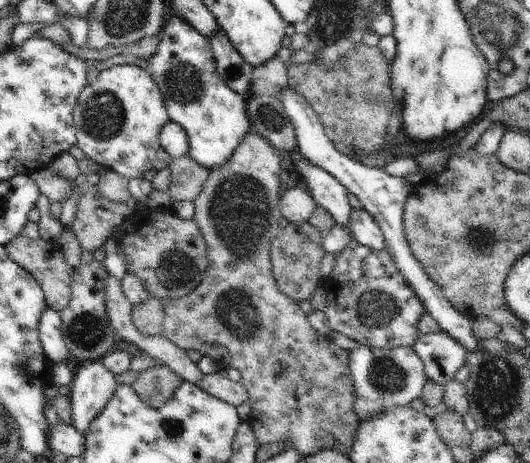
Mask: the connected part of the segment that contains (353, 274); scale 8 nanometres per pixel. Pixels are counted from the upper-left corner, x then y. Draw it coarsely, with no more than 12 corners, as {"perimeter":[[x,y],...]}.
{"perimeter":[[388,249],[337,256],[331,330],[379,349],[412,347],[428,312]]}

